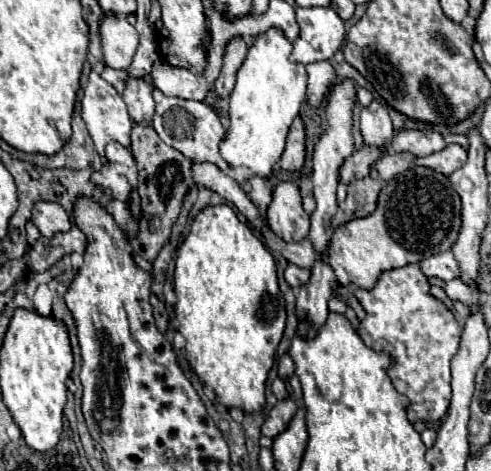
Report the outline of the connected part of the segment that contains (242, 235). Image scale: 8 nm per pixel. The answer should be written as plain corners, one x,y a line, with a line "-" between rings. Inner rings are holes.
221,204
221,206
209,206
205,210
201,210
197,214
197,218
193,220
193,226
191,226
191,232
189,236
185,238
185,242
181,244
179,252
177,252
177,260
175,260
175,274
173,274
173,288
175,288
175,296
177,296
177,302
175,302
175,318
179,322
179,334
185,338
185,352
187,352
187,362
191,366
191,370
199,376
199,380
203,382
203,386
211,388
213,394
215,394
215,404
217,406
223,406
227,410
231,408
241,408
245,414
253,414
253,412
261,412
263,406
265,406
265,380
267,380
267,374
273,366
273,360
275,360
275,350
281,342
281,336
283,336
283,330
285,330
285,300
279,292
279,284
277,284
277,270
275,270
275,260
271,256
271,252
265,248
265,244
255,236
255,232
243,224
241,220
237,220
237,214

